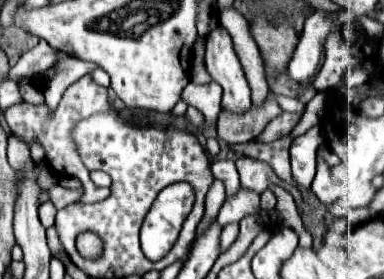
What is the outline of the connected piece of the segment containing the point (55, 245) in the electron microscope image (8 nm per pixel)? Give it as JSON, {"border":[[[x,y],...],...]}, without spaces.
{"border":[[[49,227],[49,229],[47,229],[47,245],[49,245],[53,257],[57,257],[59,253],[65,255],[65,249],[63,249],[63,245],[61,245],[61,241],[59,241],[59,235],[57,235],[57,229],[55,229],[55,227]]]}

